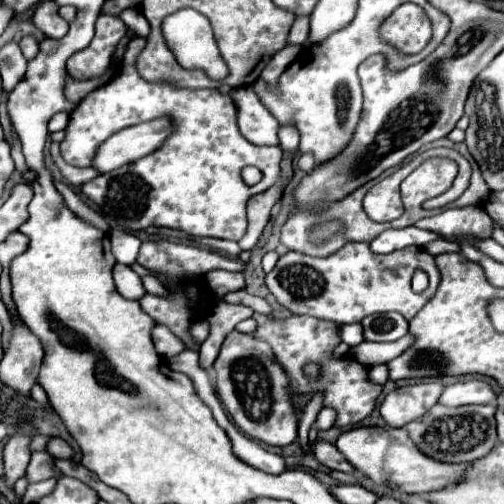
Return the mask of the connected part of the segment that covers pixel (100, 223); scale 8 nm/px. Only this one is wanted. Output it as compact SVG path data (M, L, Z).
M54 181L54 185L56 185L56 189L60 191L60 195L64 197L64 203L66 203L76 215L92 223L95 227L102 229L104 232L108 232L110 226L104 217L94 211L94 209L90 209L90 207L88 207L88 205L68 187L68 185L64 185L64 183L60 183L60 181Z

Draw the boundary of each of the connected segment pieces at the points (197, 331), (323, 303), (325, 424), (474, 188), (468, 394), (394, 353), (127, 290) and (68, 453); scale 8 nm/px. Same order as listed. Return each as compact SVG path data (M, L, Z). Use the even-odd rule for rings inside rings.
M206 319L200 320L201 322L197 321L192 325L190 328L190 332L194 337L197 343L202 343L208 337L210 332L210 325Z
M346 243L338 253L326 259L288 251L266 275L270 293L294 315L310 315L334 323L358 323L366 315L388 311L396 311L406 321L410 321L430 301L432 293L438 287L438 281L440 273L434 265L434 257L422 247L412 245L388 255L378 255L370 249L368 243ZM416 269L422 269L430 277L428 289L420 295L410 287L410 279Z
M324 407L319 412L315 425L319 430L327 430L334 425L336 416L336 411L334 409Z
M470 159L468 163L472 165L472 179L470 179L470 185L468 185L468 189L464 191L464 195L456 199L456 207L476 205L476 203L482 203L482 201L486 199L486 181L482 179L476 161Z
M460 381L444 389L438 403L446 407L460 407L468 403L492 403L496 393L484 381Z
M406 335L404 339L398 339L398 341L390 343L390 345L386 345L386 343L368 343L368 341L364 341L364 343L360 343L358 347L350 349L348 355L352 355L358 363L370 367L370 365L388 363L390 359L398 357L404 349L408 349L408 345L412 345L412 343L414 343L414 339L412 339L410 335Z
M124 265L114 267L114 285L116 285L116 291L124 299L136 299L138 301L140 297L146 295L138 273L134 273L130 267L124 267Z
M54 437L54 439L50 439L50 443L48 443L48 453L52 455L52 457L58 457L58 459L74 459L74 449L64 441L64 439L60 439L60 437Z

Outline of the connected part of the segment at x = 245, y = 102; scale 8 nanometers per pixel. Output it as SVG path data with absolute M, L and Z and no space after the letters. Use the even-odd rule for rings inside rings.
M250 85L230 91L238 105L238 127L242 135L254 145L278 145L278 121L258 101L258 95Z

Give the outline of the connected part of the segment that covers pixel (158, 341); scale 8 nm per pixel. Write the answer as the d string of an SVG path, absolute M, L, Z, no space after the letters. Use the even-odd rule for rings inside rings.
M154 325L154 329L152 329L152 343L154 343L154 347L156 347L156 351L158 351L158 355L162 359L164 357L166 359L174 357L176 353L186 349L182 345L182 341L168 327L164 327L164 325Z

